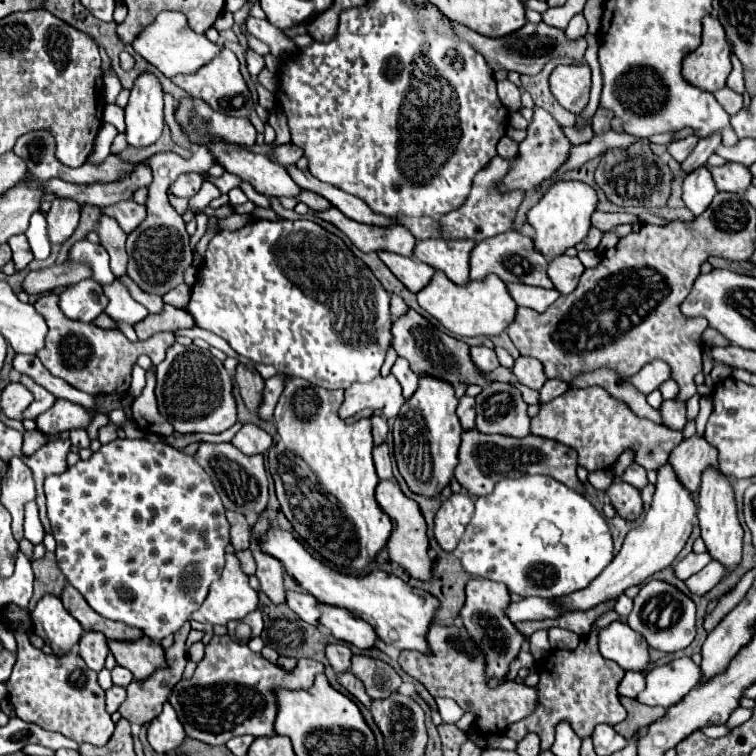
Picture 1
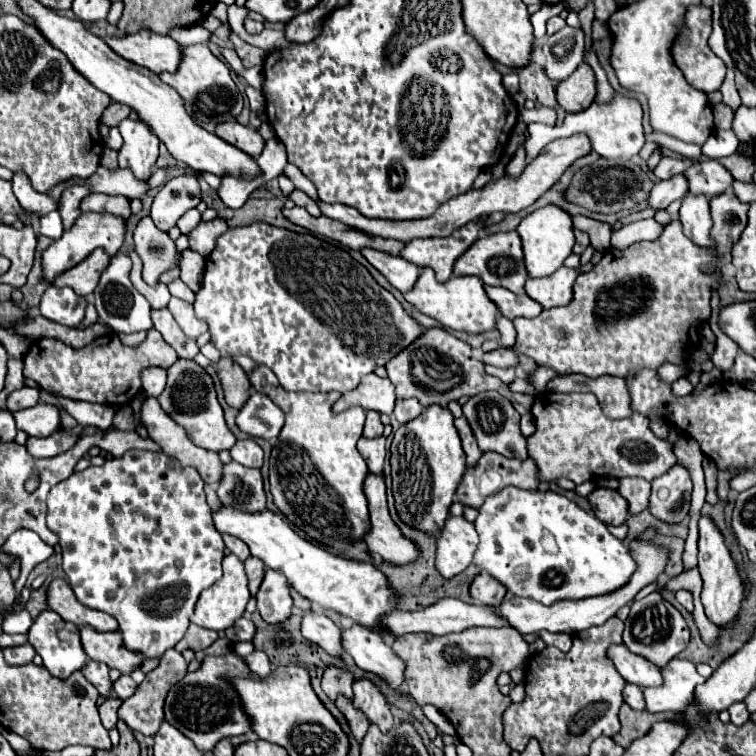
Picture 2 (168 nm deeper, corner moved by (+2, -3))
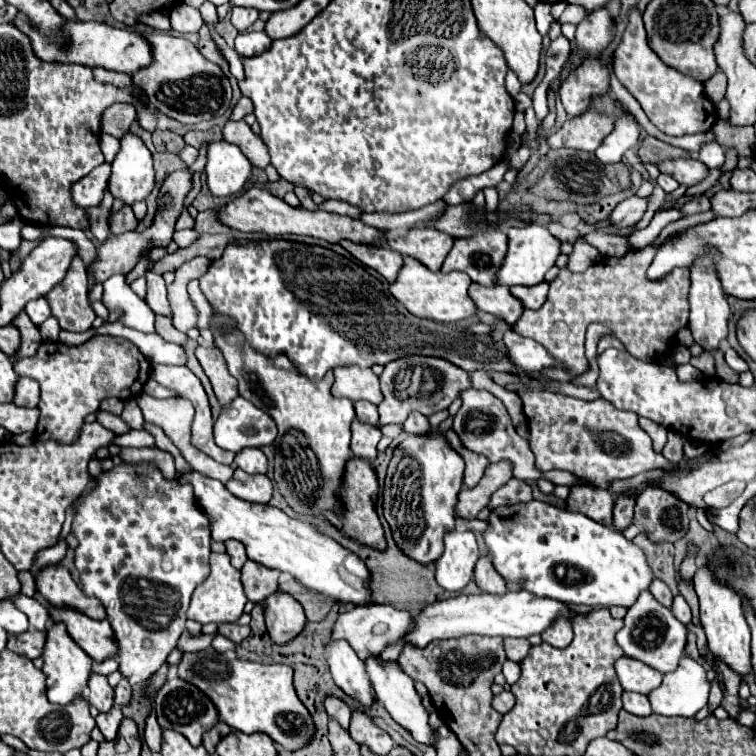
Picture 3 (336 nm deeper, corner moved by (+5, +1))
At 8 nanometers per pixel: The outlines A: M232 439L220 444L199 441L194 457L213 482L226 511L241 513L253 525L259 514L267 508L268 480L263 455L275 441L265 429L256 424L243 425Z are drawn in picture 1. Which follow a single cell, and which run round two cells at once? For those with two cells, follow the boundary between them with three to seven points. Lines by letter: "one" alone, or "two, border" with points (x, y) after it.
A: two, border (230, 442), (244, 453), (249, 455), (260, 453), (262, 455)

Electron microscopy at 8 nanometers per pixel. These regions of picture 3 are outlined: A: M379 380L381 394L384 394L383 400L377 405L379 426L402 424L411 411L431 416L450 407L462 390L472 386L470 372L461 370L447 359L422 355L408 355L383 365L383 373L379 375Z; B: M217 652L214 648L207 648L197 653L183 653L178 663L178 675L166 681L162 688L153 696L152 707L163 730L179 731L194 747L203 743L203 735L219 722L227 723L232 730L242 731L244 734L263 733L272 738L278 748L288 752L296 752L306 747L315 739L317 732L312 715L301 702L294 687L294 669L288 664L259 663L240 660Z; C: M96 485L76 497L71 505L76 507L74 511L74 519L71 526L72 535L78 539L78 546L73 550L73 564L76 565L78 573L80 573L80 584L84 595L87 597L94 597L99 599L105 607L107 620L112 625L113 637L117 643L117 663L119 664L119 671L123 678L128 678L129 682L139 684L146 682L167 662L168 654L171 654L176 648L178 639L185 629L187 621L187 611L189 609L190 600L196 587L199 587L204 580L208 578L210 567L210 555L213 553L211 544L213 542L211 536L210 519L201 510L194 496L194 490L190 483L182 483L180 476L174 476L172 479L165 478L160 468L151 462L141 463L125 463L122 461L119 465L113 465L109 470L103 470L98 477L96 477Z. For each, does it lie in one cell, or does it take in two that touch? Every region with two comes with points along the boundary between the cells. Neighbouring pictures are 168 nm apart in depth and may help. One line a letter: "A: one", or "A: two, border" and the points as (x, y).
A: one
B: two, border (177, 677), (191, 682), (211, 700), (220, 721)
C: one

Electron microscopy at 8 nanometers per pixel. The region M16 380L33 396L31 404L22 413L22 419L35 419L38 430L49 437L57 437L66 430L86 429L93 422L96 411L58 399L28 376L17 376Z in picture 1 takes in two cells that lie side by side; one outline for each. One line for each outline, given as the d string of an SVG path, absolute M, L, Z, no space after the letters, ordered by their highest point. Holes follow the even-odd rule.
M20 375L16 378L19 383L24 386L24 388L31 392L33 396L33 400L27 408L22 413L22 419L35 419L39 417L44 412L48 412L49 408L52 408L55 403L57 403L57 397L54 394L51 394L49 390L46 390L45 387L40 386L32 380L32 378L28 378L28 376Z
M57 399L57 403L36 417L38 430L57 437L66 430L86 429L95 418L96 411L89 411L80 404L74 404L65 399Z

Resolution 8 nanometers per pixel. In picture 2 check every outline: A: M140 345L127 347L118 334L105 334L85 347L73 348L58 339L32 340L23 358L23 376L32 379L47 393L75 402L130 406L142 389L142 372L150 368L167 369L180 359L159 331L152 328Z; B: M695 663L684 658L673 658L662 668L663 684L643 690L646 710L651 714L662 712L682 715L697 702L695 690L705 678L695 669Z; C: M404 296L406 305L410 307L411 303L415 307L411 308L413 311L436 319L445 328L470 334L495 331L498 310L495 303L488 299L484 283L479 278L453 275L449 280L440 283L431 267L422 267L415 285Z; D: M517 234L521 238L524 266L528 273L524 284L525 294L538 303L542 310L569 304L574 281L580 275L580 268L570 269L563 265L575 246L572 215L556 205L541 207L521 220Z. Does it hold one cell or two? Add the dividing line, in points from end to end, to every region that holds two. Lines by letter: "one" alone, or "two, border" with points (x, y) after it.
A: one
B: one
C: one
D: two, border (563, 266), (545, 276), (528, 278)

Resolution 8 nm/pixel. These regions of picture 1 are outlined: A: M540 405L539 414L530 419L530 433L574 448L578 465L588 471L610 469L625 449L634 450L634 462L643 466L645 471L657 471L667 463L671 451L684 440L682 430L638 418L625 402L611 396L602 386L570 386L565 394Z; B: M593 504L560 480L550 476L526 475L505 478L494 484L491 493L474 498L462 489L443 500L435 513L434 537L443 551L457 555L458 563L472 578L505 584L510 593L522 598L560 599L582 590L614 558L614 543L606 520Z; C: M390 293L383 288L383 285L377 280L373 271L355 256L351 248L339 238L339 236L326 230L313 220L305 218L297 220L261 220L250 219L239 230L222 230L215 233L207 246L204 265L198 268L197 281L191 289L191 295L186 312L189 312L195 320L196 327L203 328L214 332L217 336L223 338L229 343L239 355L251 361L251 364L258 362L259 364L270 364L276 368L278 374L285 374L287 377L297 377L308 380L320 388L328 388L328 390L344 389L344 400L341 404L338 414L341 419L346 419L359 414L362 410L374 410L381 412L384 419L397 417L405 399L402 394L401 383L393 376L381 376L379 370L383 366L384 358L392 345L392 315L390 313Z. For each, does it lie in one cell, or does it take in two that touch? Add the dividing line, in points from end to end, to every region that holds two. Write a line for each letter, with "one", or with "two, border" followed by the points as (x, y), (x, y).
A: one
B: two, border (475, 498), (472, 515), (453, 552)
C: two, border (379, 375), (368, 381), (354, 382), (344, 389)

